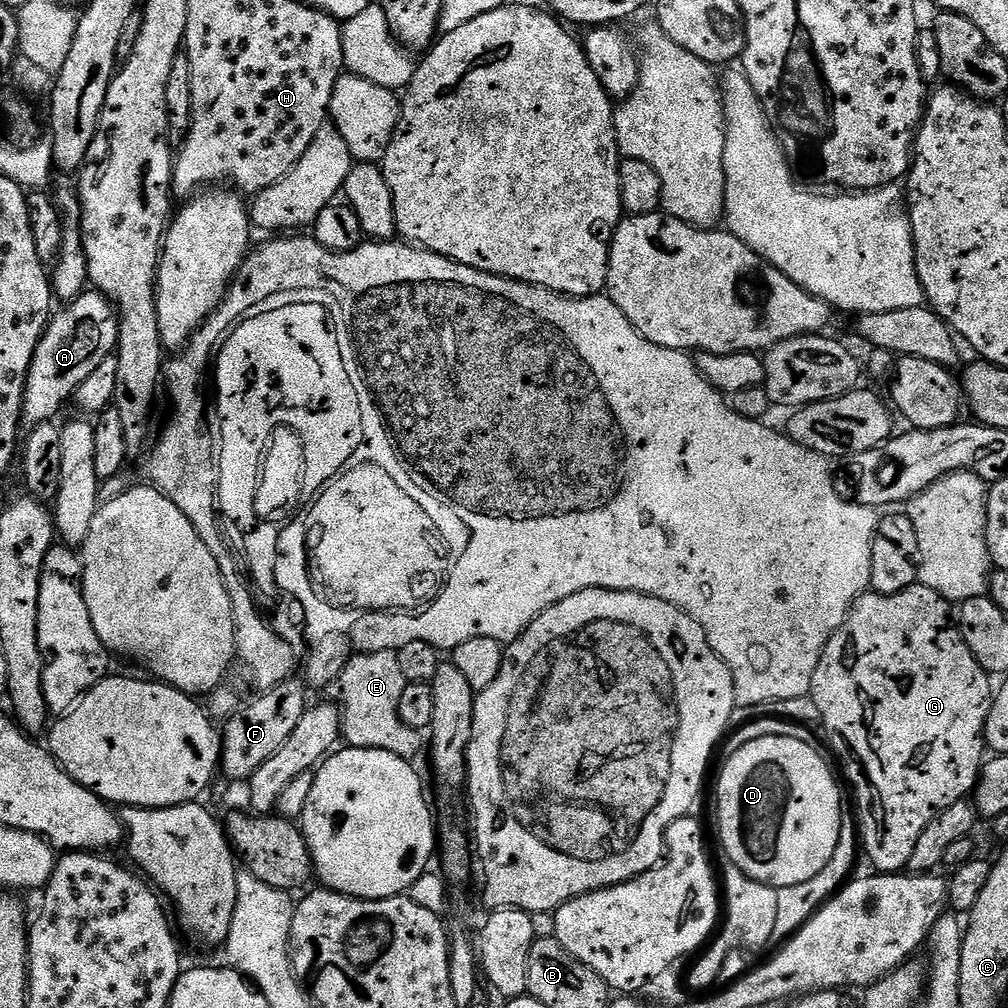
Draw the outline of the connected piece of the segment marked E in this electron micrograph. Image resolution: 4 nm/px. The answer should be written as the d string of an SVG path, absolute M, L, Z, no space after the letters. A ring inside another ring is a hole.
M362 652L353 655L346 670L342 670L338 681L340 688L340 734L343 743L349 748L369 748L370 750L386 750L390 754L398 754L398 758L412 762L420 751L425 751L426 740L419 731L406 722L398 714L398 702L402 699L402 690L409 684L396 652Z

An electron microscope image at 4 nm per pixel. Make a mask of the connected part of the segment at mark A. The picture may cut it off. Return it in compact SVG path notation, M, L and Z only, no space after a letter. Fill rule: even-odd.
M85 290L78 299L69 301L64 308L55 313L48 322L48 328L40 340L40 345L32 366L28 371L28 382L24 391L24 409L20 415L20 427L25 433L33 432L38 426L57 419L56 415L64 408L67 400L71 401L76 395L76 388L106 362L106 358L116 351L116 343L120 341L120 322L118 313L103 294L95 290Z

